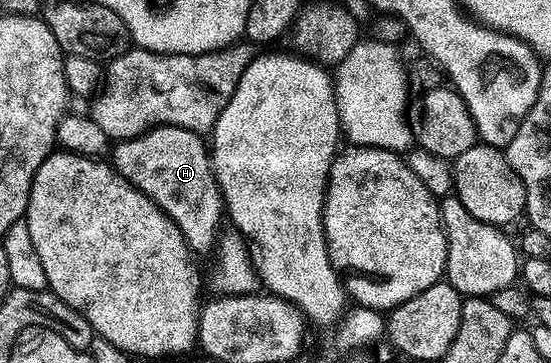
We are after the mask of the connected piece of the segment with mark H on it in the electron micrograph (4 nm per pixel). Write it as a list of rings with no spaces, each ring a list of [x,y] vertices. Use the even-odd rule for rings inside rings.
[[[158,125],[154,129],[148,129],[145,133],[129,137],[126,141],[117,142],[113,146],[114,161],[112,168],[128,183],[136,186],[149,201],[158,204],[159,209],[174,222],[176,227],[184,235],[186,244],[195,254],[206,253],[214,245],[214,236],[218,233],[218,224],[224,221],[224,206],[222,193],[218,190],[218,184],[214,178],[214,168],[210,166],[210,150],[207,142],[202,142],[199,134],[188,131],[184,127],[175,125]]]

